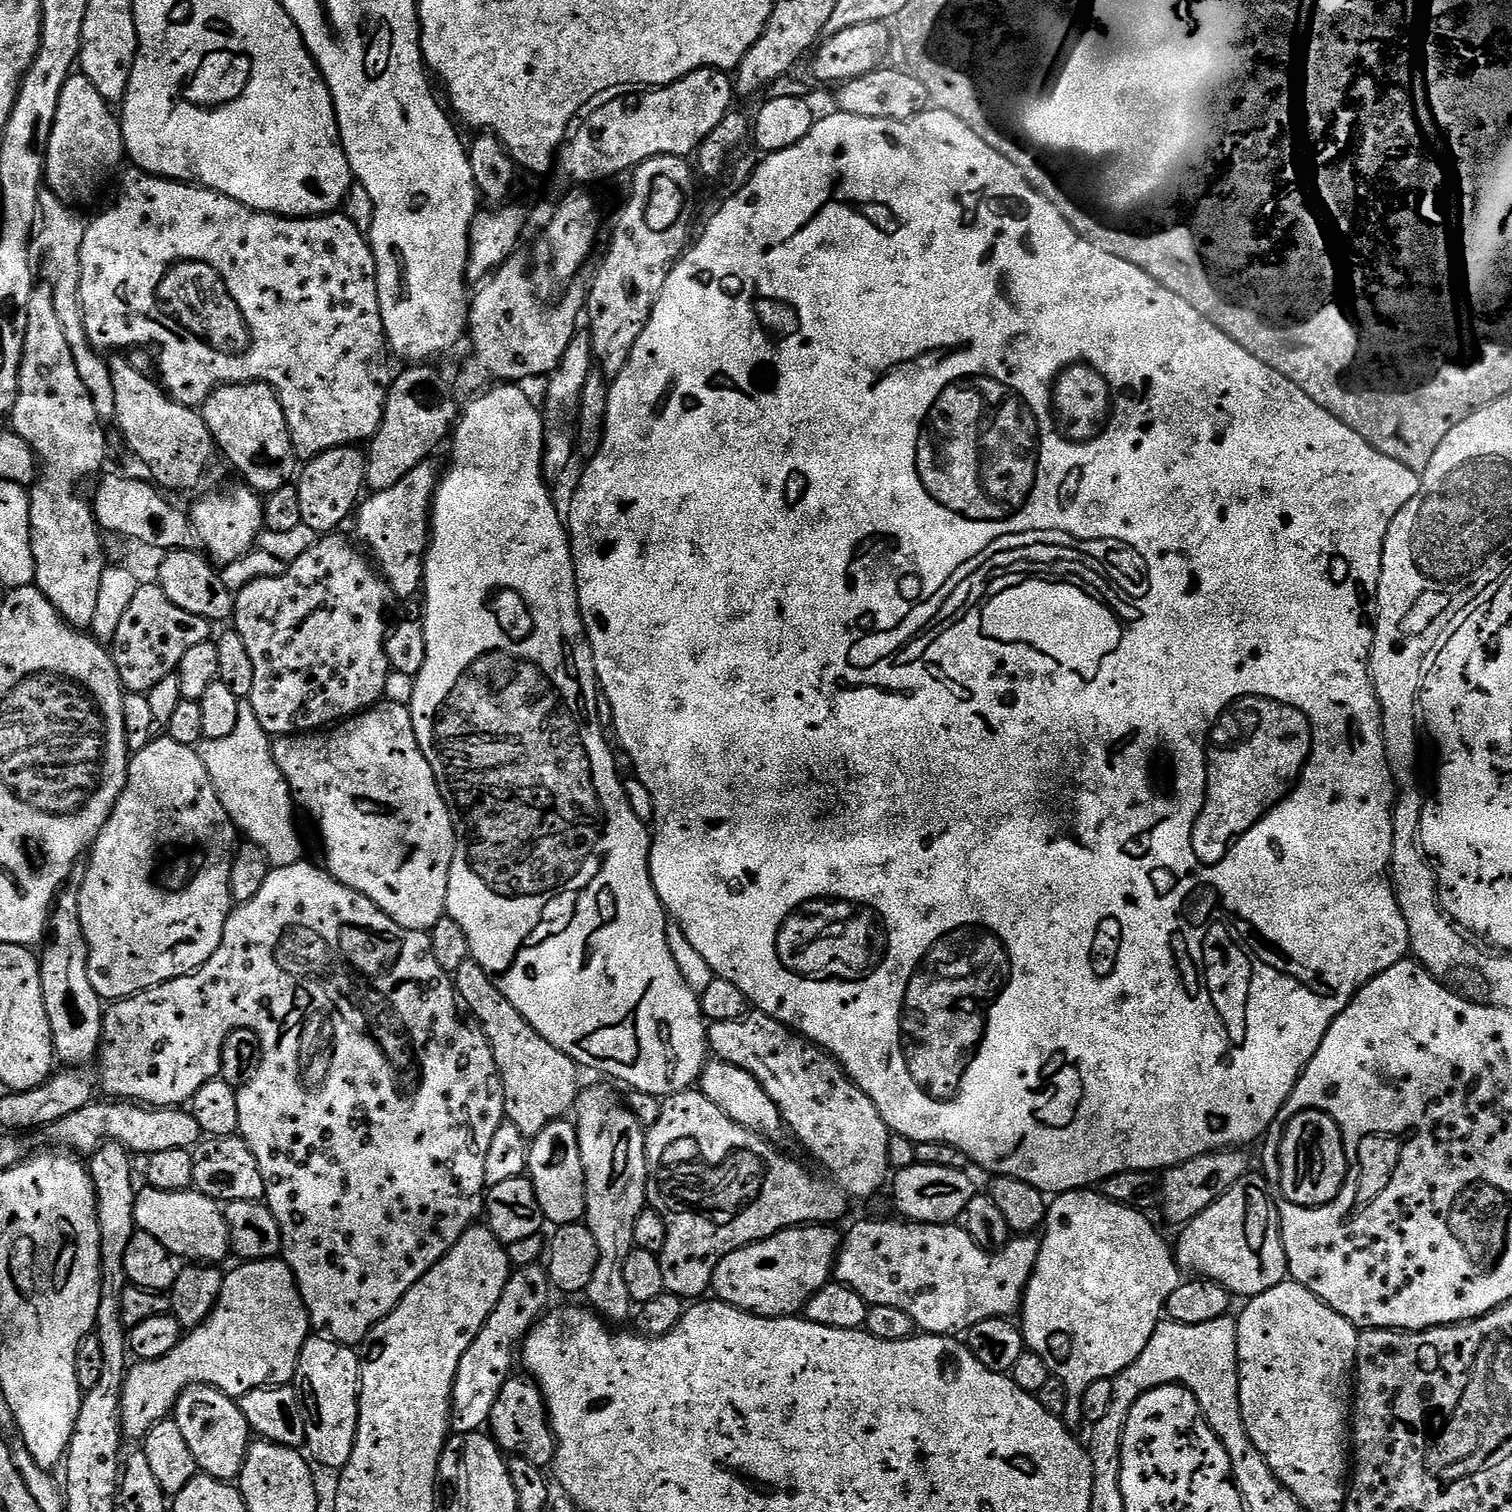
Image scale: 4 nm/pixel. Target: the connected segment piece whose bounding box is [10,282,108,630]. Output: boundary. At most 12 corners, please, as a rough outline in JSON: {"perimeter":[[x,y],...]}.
{"perimeter":[[37,283],[10,428],[42,461],[34,584],[77,630],[106,567],[76,489],[108,440]]}

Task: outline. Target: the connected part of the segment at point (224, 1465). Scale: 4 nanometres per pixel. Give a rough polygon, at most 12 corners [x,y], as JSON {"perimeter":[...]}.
{"perimeter":[[187,1388],[174,1419],[197,1469],[239,1477],[250,1429],[233,1397]]}

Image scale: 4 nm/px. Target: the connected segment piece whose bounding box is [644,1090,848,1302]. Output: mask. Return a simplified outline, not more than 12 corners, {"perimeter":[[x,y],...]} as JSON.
{"perimeter":[[699,1090],[647,1129],[664,1291],[848,1200]]}

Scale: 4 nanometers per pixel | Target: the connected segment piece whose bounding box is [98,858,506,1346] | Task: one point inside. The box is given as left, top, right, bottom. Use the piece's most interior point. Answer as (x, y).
(374, 1105)

